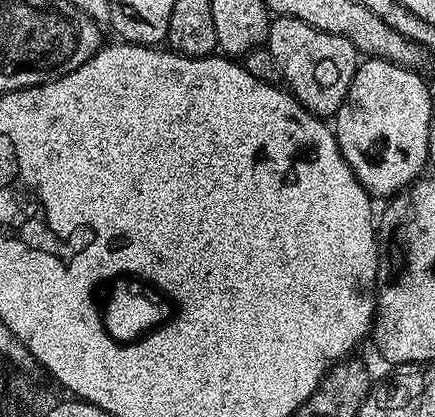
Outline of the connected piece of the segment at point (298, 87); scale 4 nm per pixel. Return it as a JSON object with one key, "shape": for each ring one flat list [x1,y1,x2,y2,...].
{"shape":[[276,16,267,32,265,47,277,59,282,84,291,94,316,117,334,118,361,60,354,43,340,34,318,30,297,17]]}

